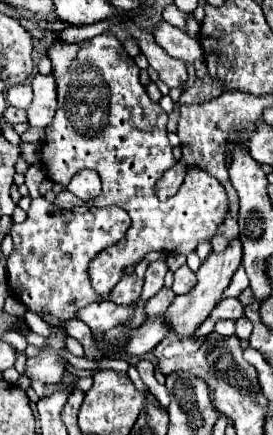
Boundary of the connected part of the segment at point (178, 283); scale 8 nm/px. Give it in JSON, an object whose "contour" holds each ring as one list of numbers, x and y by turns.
{"contour":[[180,266,176,272,174,272,174,284,172,284,172,290,176,294,186,294,196,282,196,274,188,268,188,266]]}

